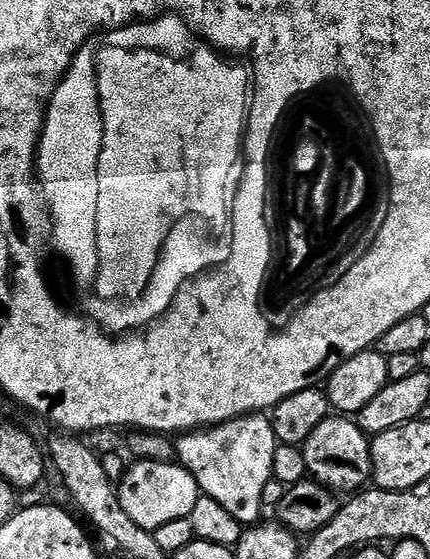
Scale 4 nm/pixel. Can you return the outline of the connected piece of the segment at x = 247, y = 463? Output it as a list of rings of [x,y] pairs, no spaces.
[[[260,412],[222,422],[219,426],[184,433],[175,442],[175,453],[178,465],[184,466],[195,477],[204,495],[217,500],[217,504],[221,504],[221,508],[225,508],[225,512],[229,512],[238,522],[255,524],[260,521],[259,513],[265,510],[265,488],[273,481],[276,445],[271,419]]]

